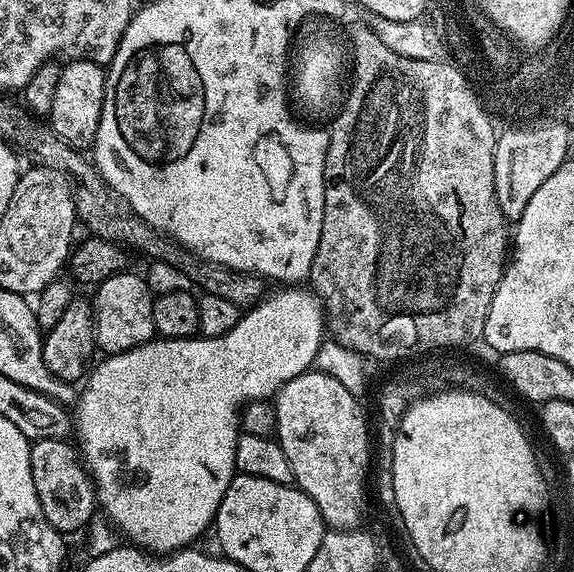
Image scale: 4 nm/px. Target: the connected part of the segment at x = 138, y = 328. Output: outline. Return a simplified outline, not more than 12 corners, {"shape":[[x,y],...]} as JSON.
{"shape":[[143,275],[95,285],[96,343],[104,354],[156,336]]}

